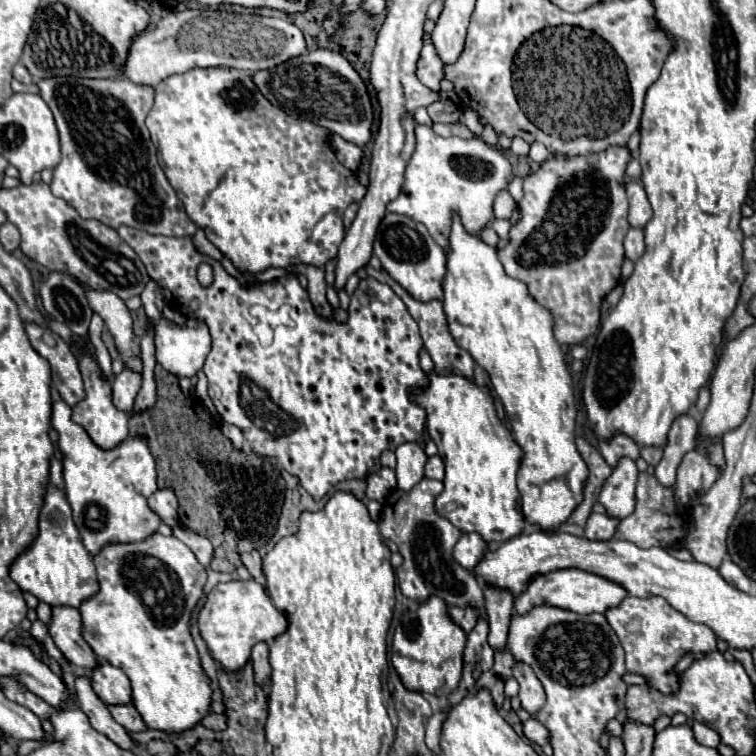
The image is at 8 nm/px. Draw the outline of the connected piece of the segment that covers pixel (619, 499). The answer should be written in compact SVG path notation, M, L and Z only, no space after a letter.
M623 458L613 474L607 478L599 502L605 506L607 516L625 518L635 510L635 484L639 470L631 458Z

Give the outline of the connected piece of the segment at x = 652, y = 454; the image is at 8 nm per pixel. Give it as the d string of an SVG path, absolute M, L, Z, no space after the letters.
M645 446L645 448L641 448L641 458L643 458L649 466L657 466L659 460L663 458L663 450L655 450L655 448L651 448L651 446Z

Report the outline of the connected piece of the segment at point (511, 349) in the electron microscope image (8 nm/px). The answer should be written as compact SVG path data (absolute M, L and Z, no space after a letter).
M453 218L453 228L451 228L451 236L449 236L449 252L447 252L447 274L443 278L443 304L445 304L445 316L447 316L447 322L449 322L449 330L451 334L455 336L455 342L467 350L473 360L483 368L487 370L489 374L489 380L491 380L491 386L495 390L495 394L501 398L503 402L503 408L507 412L507 418L511 422L511 430L513 430L513 438L515 442L521 446L523 450L523 462L521 462L521 468L519 468L519 474L517 474L517 488L519 488L519 496L521 496L521 510L523 510L523 516L529 524L537 524L543 532L555 532L563 522L567 522L567 518L573 514L573 510L581 504L583 500L583 486L585 486L585 480L589 476L587 472L587 466L581 458L581 454L577 452L575 448L575 398L573 398L573 388L571 388L571 376L569 376L569 370L565 366L565 360L563 360L563 352L559 348L559 344L555 342L553 338L553 318L549 314L549 310L545 310L543 306L539 306L529 294L527 294L527 286L523 286L523 282L515 280L515 278L509 278L497 258L497 250L489 244L485 244L479 236L471 236L463 230L459 218Z

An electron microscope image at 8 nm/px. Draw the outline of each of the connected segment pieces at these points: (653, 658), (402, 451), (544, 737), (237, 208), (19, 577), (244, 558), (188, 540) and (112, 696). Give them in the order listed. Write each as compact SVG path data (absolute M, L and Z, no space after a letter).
M627 596L617 608L607 610L605 616L625 650L627 672L649 678L649 686L663 694L671 694L679 688L679 678L671 674L671 670L681 656L685 656L687 652L717 650L715 648L717 638L715 634L711 634L709 626L695 624L689 618L683 618L683 614L671 608L667 600L661 596L651 596L651 598Z
M405 442L397 446L397 488L403 492L409 492L415 484L423 480L423 466L427 462L427 456L423 448L417 442Z
M529 718L527 722L523 722L523 734L533 744L539 744L539 746L549 744L549 730L535 718Z
M195 68L185 74L175 74L165 78L155 86L155 106L151 108L145 124L151 132L151 140L157 148L159 166L163 168L169 184L175 188L179 200L183 202L183 208L187 216L193 220L195 226L199 226L209 242L221 250L225 258L233 262L233 266L241 272L259 274L267 268L289 268L297 264L309 264L309 266L325 266L329 260L337 256L337 248L345 238L343 228L343 212L351 202L359 202L365 196L365 188L351 176L351 172L341 166L335 158L335 152L327 140L327 130L321 126L309 122L309 120L297 120L289 114L283 114L283 110L275 110L255 88L255 84L249 78L249 72L233 70L233 68Z
M47 486L45 504L39 514L39 534L31 548L15 558L11 564L11 578L23 592L31 592L37 600L49 606L73 606L79 608L83 600L99 592L99 582L95 578L95 566L91 554L85 550L83 540L73 524L71 508L65 492Z
M245 552L245 554L241 554L241 562L245 564L245 568L251 572L251 576L257 582L265 584L265 578L263 578L263 572L261 572L261 558L257 560L257 556L253 552Z
M175 526L173 528L173 536L179 538L181 542L185 542L193 550L193 554L197 556L197 560L203 566L209 566L209 562L213 558L213 546L211 546L211 542L205 536L199 536L199 534L195 534L193 530L189 530L185 526Z
M101 662L95 670L91 670L87 674L93 680L95 692L99 694L99 698L107 706L113 706L113 704L131 706L133 704L133 700L131 700L131 684L129 684L129 678L123 674L123 670L111 666L107 662Z

